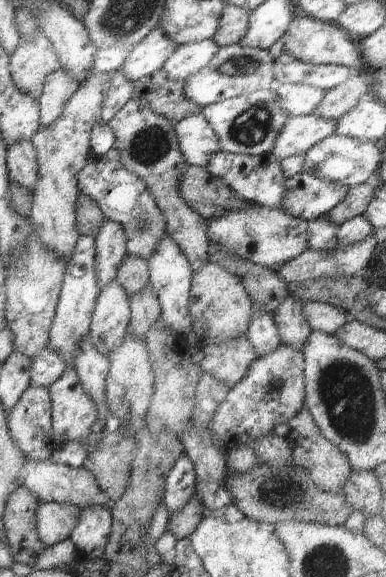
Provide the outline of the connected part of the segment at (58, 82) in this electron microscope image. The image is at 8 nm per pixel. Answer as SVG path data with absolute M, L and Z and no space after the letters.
M63 66L45 76L42 94L38 99L40 105L40 126L49 126L53 120L57 120L61 116L67 100L70 100L71 96L79 90L81 83L77 82L77 78L69 76Z

